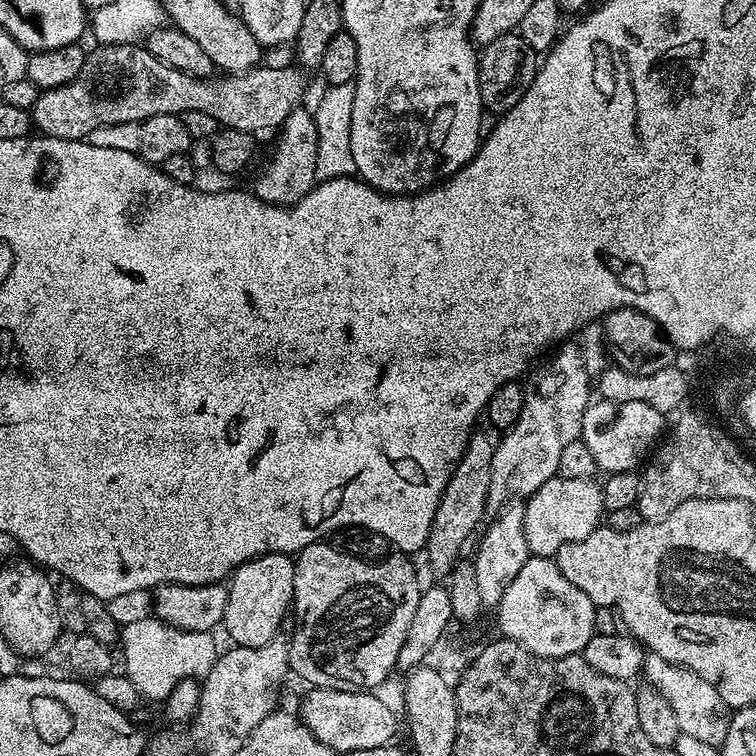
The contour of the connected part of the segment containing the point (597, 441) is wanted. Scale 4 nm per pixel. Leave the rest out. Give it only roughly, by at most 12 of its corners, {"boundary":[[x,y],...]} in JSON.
{"boundary":[[597,399],[582,418],[601,473],[631,472],[665,431],[646,402]]}

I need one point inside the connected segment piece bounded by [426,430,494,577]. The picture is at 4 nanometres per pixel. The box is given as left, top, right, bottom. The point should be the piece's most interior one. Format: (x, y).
(459, 509)

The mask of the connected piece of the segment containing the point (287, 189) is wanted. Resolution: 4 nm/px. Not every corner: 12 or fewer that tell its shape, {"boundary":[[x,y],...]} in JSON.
{"boundary":[[307,107],[278,129],[256,180],[262,204],[298,204],[317,187],[318,130]]}

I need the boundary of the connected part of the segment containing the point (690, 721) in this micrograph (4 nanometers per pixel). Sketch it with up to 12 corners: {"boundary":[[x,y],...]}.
{"boundary":[[651,654],[642,674],[683,735],[723,745],[732,718],[715,684]]}

